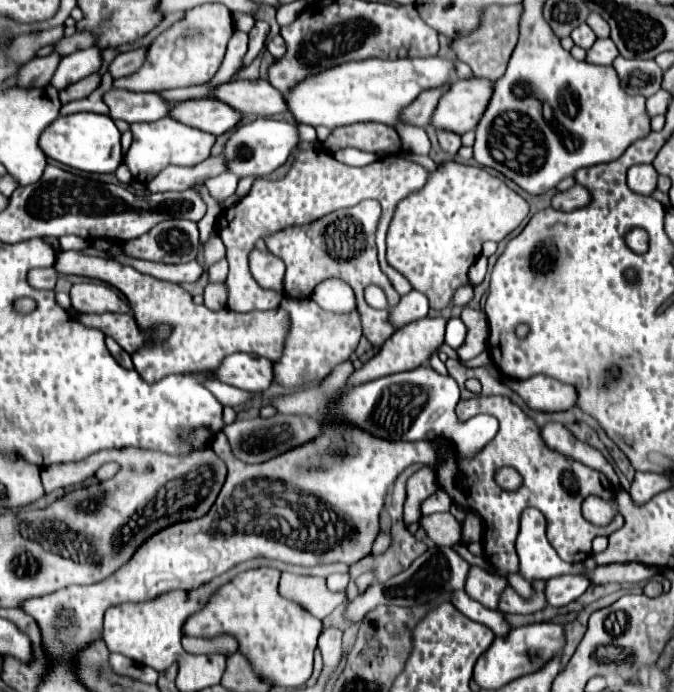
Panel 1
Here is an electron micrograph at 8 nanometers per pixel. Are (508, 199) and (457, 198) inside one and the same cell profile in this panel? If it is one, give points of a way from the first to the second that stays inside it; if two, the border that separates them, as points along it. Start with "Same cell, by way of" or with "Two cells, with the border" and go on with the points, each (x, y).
Same cell, by way of (482, 196)

